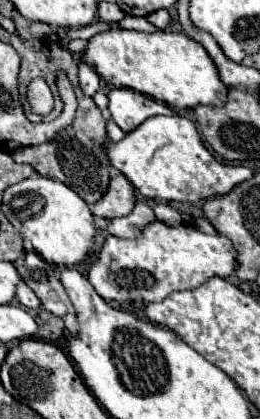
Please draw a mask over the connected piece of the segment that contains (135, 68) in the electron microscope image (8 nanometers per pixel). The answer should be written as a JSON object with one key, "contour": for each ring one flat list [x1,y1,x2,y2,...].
{"contour":[[113,25,93,35,79,55,79,59,91,65,107,85,129,87,165,101,169,107,193,109,197,105,223,105,227,99,227,85,219,79,215,63,207,51,185,33,141,33]]}

